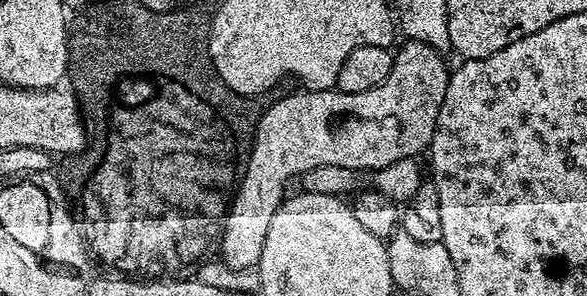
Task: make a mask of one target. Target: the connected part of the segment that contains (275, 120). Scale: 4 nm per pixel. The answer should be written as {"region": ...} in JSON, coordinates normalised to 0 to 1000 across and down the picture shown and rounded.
{"region":[[[705,132],[685,142],[685,159],[675,162],[670,189],[670,216],[666,240],[659,253],[659,267],[651,284],[639,291],[635,301],[625,301],[618,314],[591,314],[584,318],[572,301],[559,307],[528,307],[525,301],[511,301],[501,321],[486,321],[480,334],[472,334],[458,365],[443,378],[438,405],[438,456],[431,470],[431,500],[424,520],[424,541],[417,561],[417,588],[411,595],[409,622],[392,682],[390,720],[383,733],[380,777],[376,787],[376,834],[383,861],[380,861],[380,885],[404,912],[421,912],[424,905],[436,905],[445,885],[445,858],[448,855],[448,828],[455,814],[455,774],[462,774],[462,733],[468,733],[468,720],[475,709],[482,676],[487,669],[486,628],[492,618],[492,601],[511,598],[528,578],[533,564],[549,564],[550,557],[578,557],[584,571],[603,584],[613,578],[629,578],[627,584],[641,584],[652,574],[656,564],[673,557],[688,537],[710,537],[717,520],[729,514],[731,483],[738,470],[741,449],[741,409],[748,395],[748,355],[755,355],[755,328],[761,314],[761,287],[765,284],[765,260],[768,250],[768,226],[758,216],[760,189],[750,172],[734,166],[734,152],[716,145]]]}

